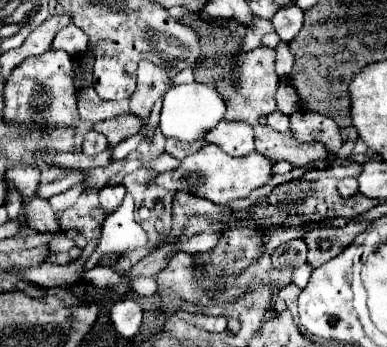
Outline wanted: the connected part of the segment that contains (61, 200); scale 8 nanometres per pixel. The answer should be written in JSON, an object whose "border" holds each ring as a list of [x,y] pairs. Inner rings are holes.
{"border":[[[78,183],[66,192],[52,196],[48,199],[48,202],[53,206],[53,210],[66,210],[74,205],[76,199],[84,190],[88,189],[91,189],[91,187],[83,183]]]}

